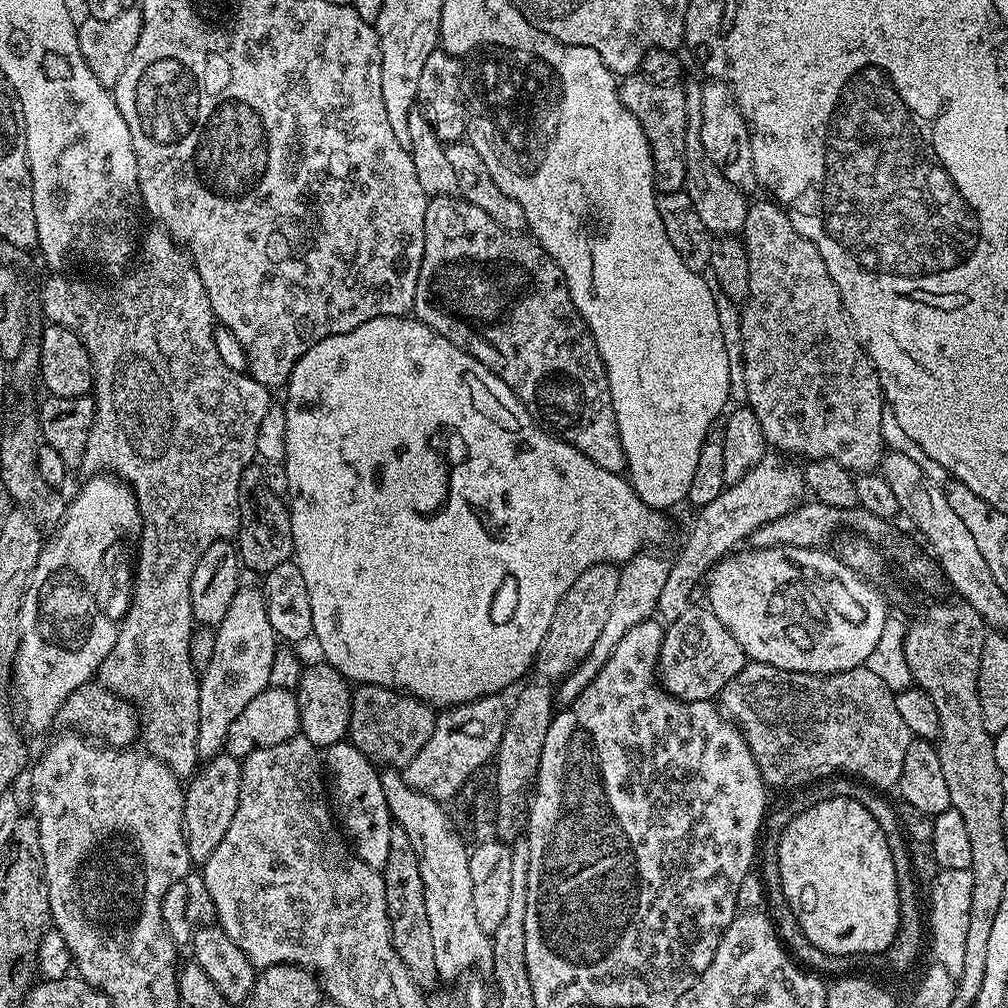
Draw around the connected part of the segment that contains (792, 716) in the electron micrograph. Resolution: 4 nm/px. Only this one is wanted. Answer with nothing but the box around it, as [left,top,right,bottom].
[718,662,914,790]

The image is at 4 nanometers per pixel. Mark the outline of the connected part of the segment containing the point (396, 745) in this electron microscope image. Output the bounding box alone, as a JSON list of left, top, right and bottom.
[347,684,436,770]

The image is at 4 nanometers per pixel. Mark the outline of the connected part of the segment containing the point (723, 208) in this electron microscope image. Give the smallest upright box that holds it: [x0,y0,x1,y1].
[683,81,750,238]

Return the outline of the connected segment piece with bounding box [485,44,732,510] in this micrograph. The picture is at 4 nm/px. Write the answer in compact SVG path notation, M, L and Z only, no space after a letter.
M564 44L558 48L558 58L554 64L560 68L562 91L566 99L558 105L556 121L556 144L552 144L552 152L548 152L548 160L544 160L544 168L540 168L540 176L532 176L532 180L516 180L516 176L508 176L504 168L496 161L485 157L486 170L490 170L490 178L498 182L498 190L502 194L510 194L522 210L526 210L527 231L533 240L550 254L550 258L562 270L566 278L566 286L570 290L570 298L576 309L582 314L586 326L592 332L594 342L598 346L598 354L606 366L606 374L610 382L610 394L614 402L614 414L618 422L618 430L622 438L624 453L628 459L626 479L633 490L646 502L646 506L669 510L675 504L684 504L688 499L690 481L694 479L694 466L698 466L698 454L702 450L702 442L706 438L706 430L721 419L722 413L729 407L732 383L730 382L730 362L728 351L722 342L722 334L718 330L718 310L716 298L709 281L701 273L686 270L686 262L678 258L678 250L670 246L670 238L666 238L666 230L662 226L662 218L658 218L656 205L656 179L654 178L654 161L648 145L646 134L642 134L642 126L638 126L638 118L626 110L620 101L620 90L617 77L598 58L598 50L590 50L590 46L574 46Z

